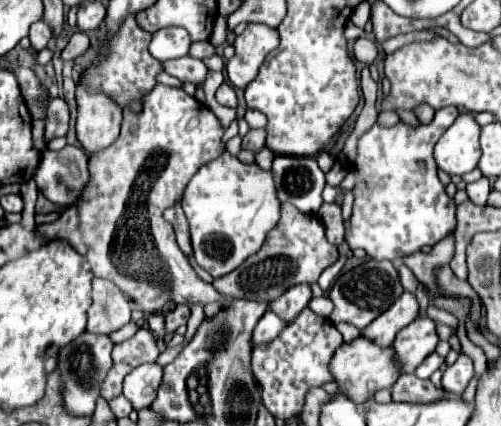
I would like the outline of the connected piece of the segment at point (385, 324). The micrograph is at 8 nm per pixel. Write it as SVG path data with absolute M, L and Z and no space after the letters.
M405 291L385 313L381 313L373 323L369 323L363 329L363 337L371 339L379 347L389 347L393 343L395 335L405 325L415 321L417 315L419 315L419 303L417 303L415 295Z

